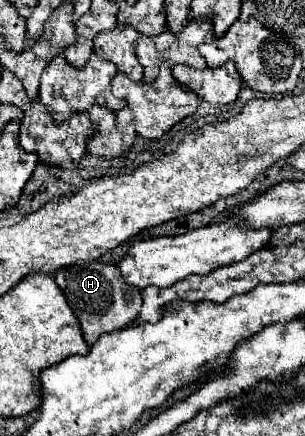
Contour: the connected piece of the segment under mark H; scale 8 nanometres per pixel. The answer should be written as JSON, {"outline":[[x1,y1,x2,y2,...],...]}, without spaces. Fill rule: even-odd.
{"outline":[[79,262,79,264,59,270,55,274,55,282,65,294,75,316,79,318,87,344,97,342,101,334,131,326,131,322,135,322,141,312,141,302,143,302,141,290,137,286,127,284,125,278,121,276,121,270,113,264]]}

